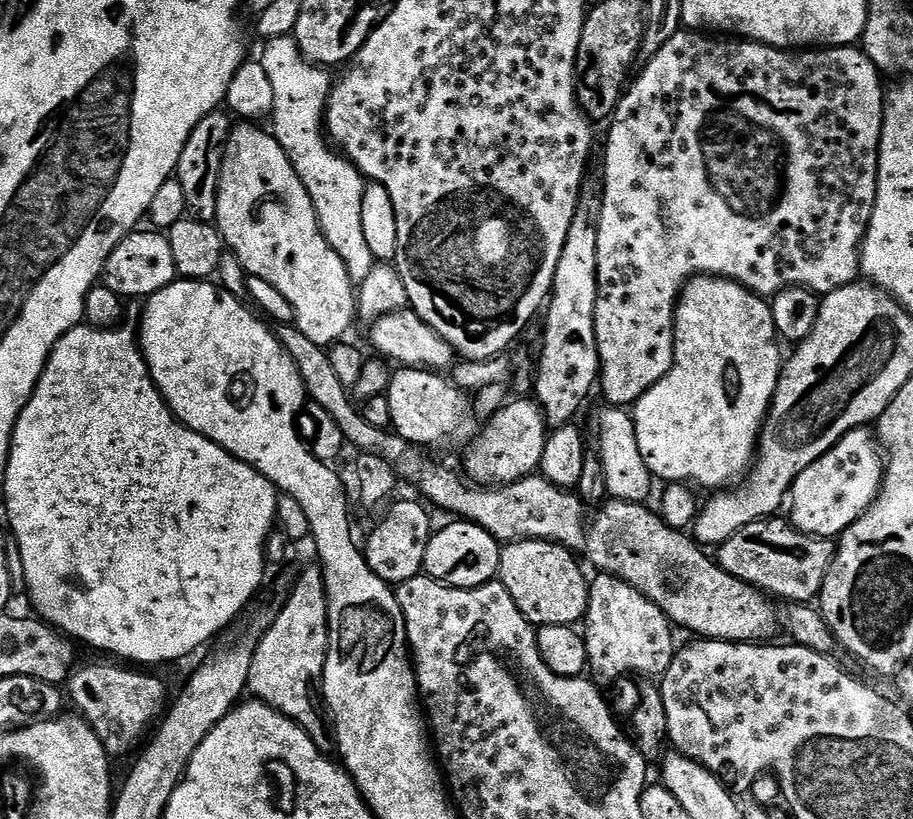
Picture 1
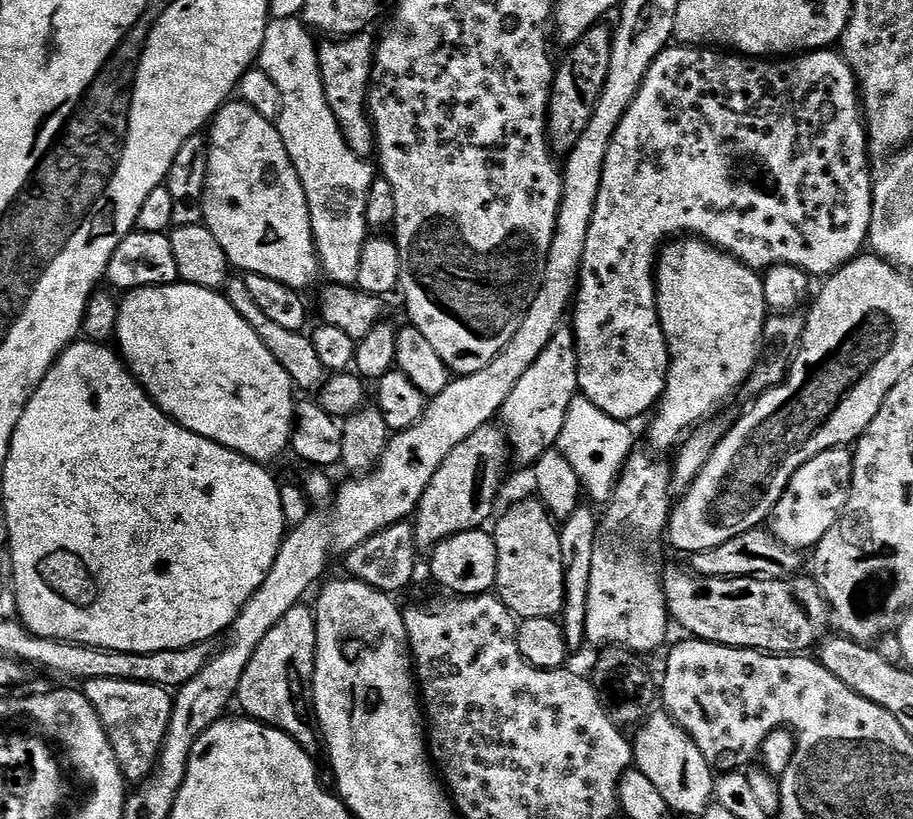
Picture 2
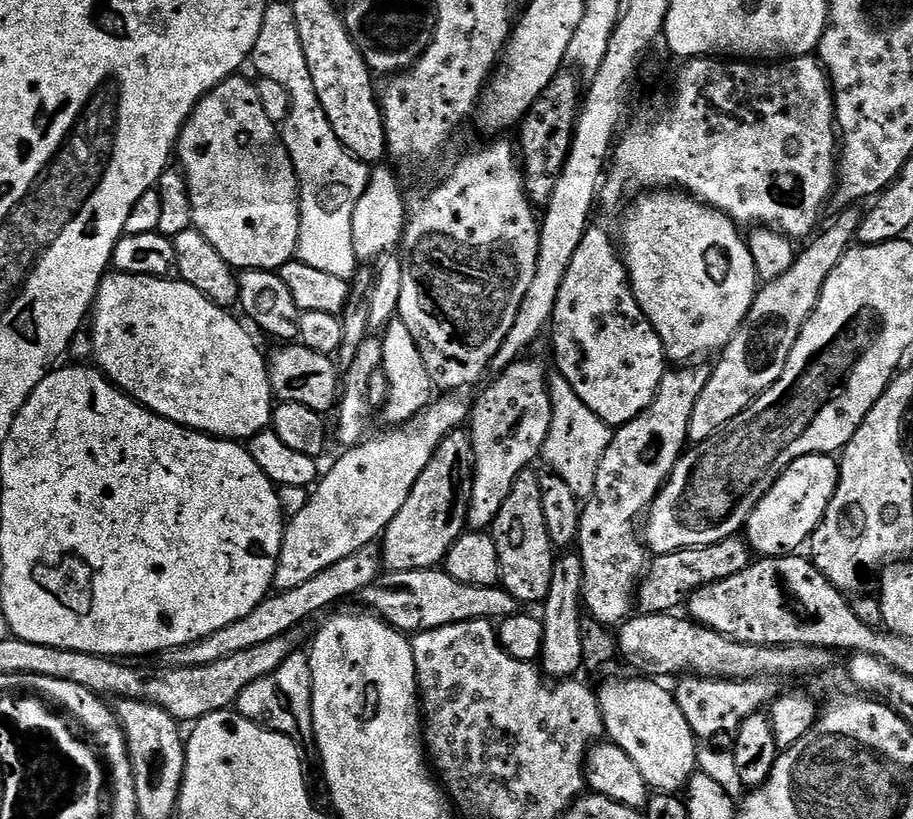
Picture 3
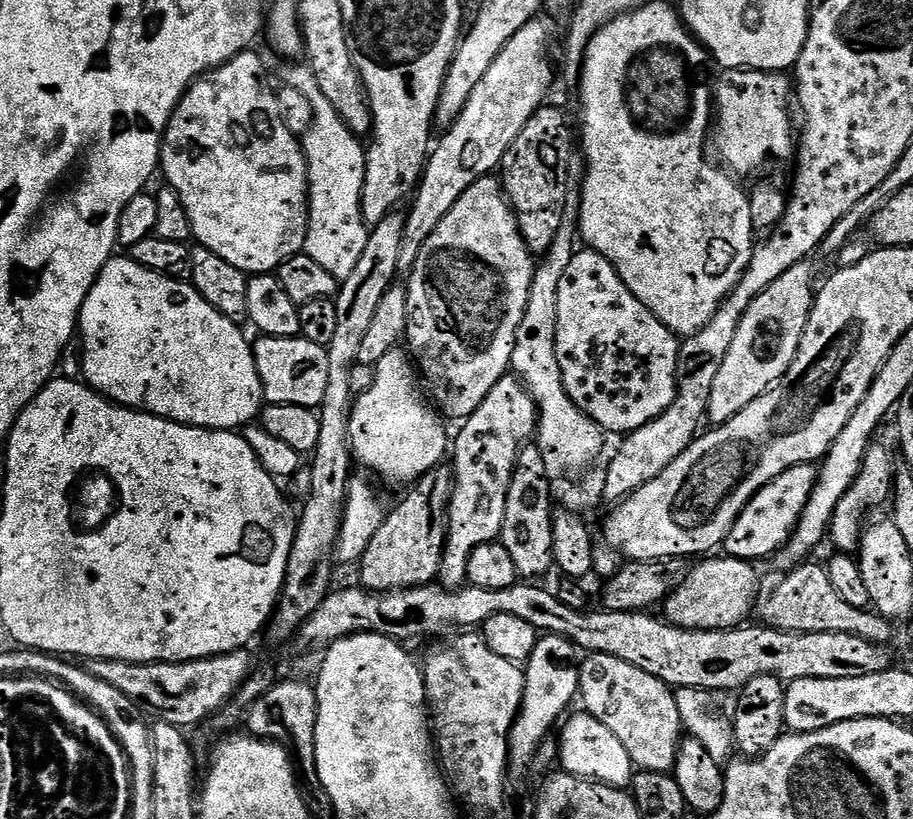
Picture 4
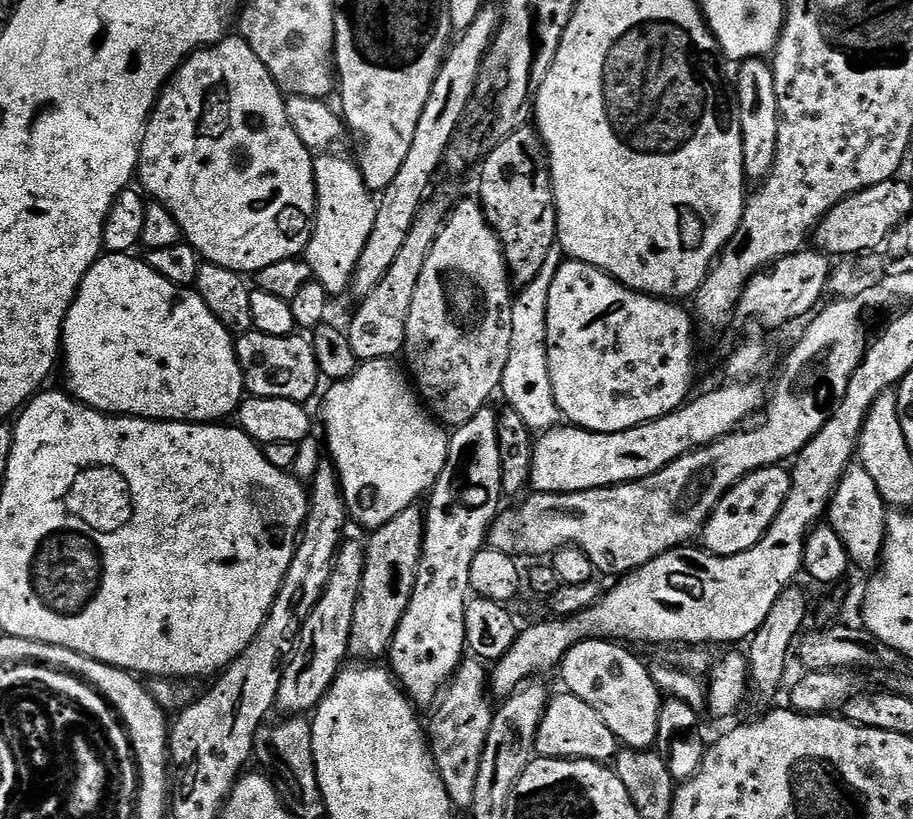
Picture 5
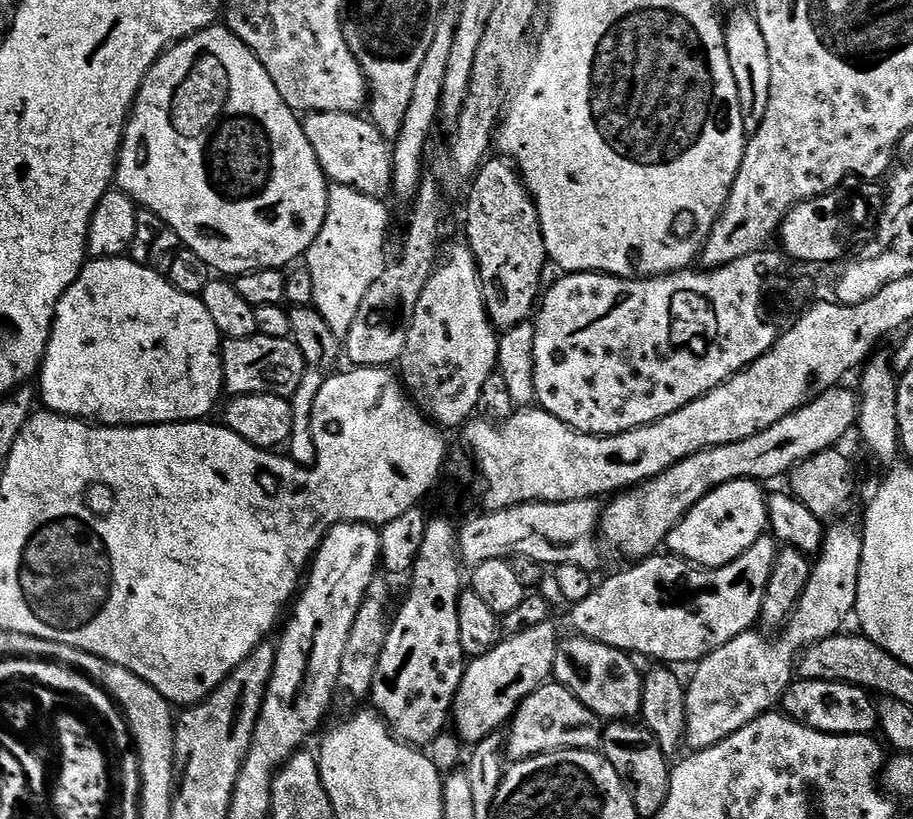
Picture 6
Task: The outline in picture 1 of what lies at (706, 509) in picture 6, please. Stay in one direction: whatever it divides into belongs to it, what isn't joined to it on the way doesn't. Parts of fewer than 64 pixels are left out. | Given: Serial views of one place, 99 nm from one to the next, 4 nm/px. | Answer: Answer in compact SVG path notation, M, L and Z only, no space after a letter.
M867 427L850 430L829 452L798 474L790 489L790 523L807 536L839 537L876 500L884 480L884 466L873 433Z

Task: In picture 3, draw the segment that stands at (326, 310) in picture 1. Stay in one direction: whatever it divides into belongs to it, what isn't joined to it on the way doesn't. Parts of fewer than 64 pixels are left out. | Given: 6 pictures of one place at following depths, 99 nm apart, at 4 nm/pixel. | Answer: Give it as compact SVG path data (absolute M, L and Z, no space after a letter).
M243 75L231 76L229 80L223 80L213 92L209 92L203 100L197 104L192 117L184 124L183 131L180 132L180 139L176 141L175 151L178 153L179 167L188 178L188 189L190 190L190 202L192 203L192 222L196 231L203 234L226 258L230 267L237 270L247 270L250 268L267 268L269 270L279 270L284 264L289 264L297 255L300 247L300 183L296 180L296 171L292 165L290 154L286 150L281 133L277 124L270 118L266 118L266 110L262 110L262 98L258 94L256 84L253 81L243 80Z

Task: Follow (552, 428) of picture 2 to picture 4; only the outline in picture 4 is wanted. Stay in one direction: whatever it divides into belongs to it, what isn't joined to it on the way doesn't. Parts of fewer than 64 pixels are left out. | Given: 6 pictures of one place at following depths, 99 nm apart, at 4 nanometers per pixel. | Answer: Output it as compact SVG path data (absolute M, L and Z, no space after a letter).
M509 374L497 382L494 390L486 394L482 406L478 406L478 410L474 410L474 414L463 421L459 428L460 433L457 436L455 433L454 443L450 448L450 467L454 479L448 507L448 540L444 544L444 557L438 577L443 587L453 590L468 584L470 554L474 554L478 546L493 543L500 535L502 522L506 518L506 494L516 465L516 453L537 435L536 404L524 384L515 375Z

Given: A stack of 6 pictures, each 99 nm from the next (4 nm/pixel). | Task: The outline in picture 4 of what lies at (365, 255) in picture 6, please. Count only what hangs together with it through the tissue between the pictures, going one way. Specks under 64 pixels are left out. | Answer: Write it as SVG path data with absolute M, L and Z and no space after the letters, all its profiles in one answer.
M288 66L288 69L285 70L283 83L294 90L302 90L302 94L306 94L312 107L312 123L309 124L308 131L302 136L304 157L308 163L308 233L303 255L314 258L314 262L318 262L318 266L323 266L329 274L334 274L336 281L343 282L346 278L350 278L354 266L358 266L358 258L362 258L362 250L366 250L370 231L369 225L364 222L363 206L360 204L362 202L362 186L366 178L366 158L364 157L366 148L361 137L344 124L343 118L330 104L329 99L322 94L312 70L308 66L292 67L296 66Z

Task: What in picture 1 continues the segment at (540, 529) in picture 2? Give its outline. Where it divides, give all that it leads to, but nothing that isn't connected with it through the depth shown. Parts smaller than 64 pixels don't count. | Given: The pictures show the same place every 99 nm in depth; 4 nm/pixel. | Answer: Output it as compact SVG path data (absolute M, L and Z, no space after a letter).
M514 540L505 543L500 549L499 583L506 586L510 598L514 598L514 606L533 626L576 626L588 612L589 577L584 577L582 569L576 565L571 551L563 544L552 544L549 540Z

